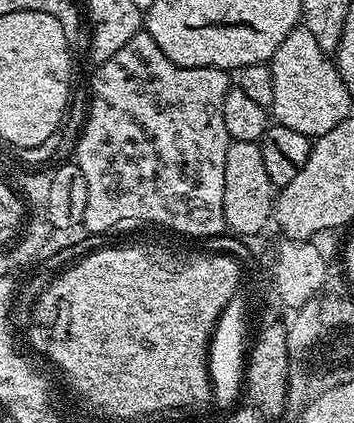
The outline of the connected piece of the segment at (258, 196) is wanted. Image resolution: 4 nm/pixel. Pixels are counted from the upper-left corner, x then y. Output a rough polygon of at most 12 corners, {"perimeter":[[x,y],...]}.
{"perimeter":[[255,141],[226,151],[225,226],[251,239],[273,220],[277,186]]}

